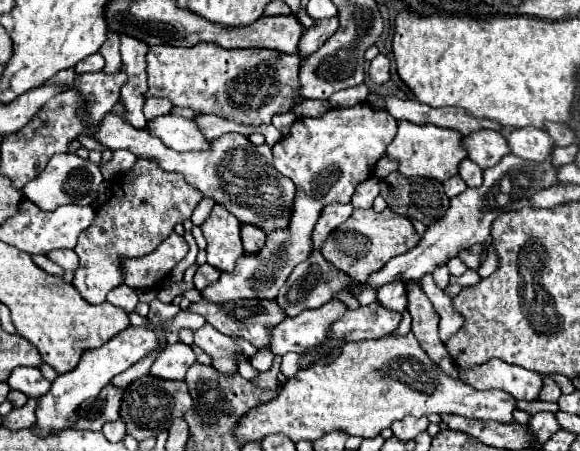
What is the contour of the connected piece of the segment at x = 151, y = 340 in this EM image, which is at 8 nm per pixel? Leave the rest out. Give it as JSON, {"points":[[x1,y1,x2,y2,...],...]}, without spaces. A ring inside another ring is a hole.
{"points":[[129,327,123,333,115,335,111,341,107,341,103,347,85,351,79,365,71,373,59,375,53,381,49,393,45,393,41,397,39,409,37,409,37,421,35,421,35,427,39,429,39,435,57,433,61,429,71,427,73,421,75,421,75,411,85,399,95,397,115,375,123,373,133,363,137,363,141,357,145,357,149,351,157,349,157,345,159,343,157,343,157,335,153,333,153,329,149,329,149,327]]}

